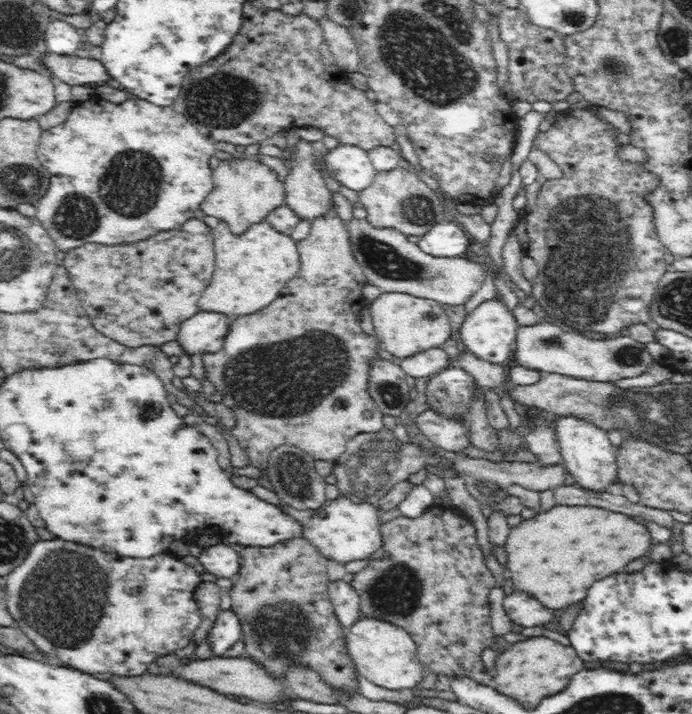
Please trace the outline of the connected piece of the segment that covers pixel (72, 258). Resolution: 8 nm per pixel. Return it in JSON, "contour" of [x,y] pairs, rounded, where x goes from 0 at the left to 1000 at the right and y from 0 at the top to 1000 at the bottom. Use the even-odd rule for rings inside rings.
{"contour":[[[273,305],[250,325],[231,325],[197,342],[139,343],[124,340],[94,353],[90,366],[101,394],[116,417],[132,452],[156,473],[192,487],[231,486],[256,476],[266,452],[289,436],[289,417],[306,401],[312,375],[312,352],[308,321],[292,307]]]}

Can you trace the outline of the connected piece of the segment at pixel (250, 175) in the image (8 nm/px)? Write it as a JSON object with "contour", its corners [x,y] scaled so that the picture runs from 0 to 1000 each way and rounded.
{"contour":[[[366,220],[325,223],[308,237],[306,269],[292,282],[288,293],[329,312],[334,326],[353,328],[361,317],[379,311],[396,294],[412,287],[412,259],[390,234]]]}

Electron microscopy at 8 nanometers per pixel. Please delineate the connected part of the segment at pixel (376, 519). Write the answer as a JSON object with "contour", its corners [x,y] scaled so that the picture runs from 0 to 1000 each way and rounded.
{"contour":[[[491,693],[483,700],[471,699],[458,714],[428,714],[410,702],[406,702],[403,709],[428,728],[435,739],[435,751],[445,756],[464,779],[480,782],[491,790],[538,780],[543,770],[553,765],[549,745],[552,716],[546,714],[545,709],[516,707],[514,703]]]}

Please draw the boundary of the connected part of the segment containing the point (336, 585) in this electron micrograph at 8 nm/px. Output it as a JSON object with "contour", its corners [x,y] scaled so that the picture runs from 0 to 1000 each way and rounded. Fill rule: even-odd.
{"contour":[[[491,812],[475,814],[473,831],[483,849],[484,861],[491,874],[507,878],[523,866],[520,833],[507,817]]]}

